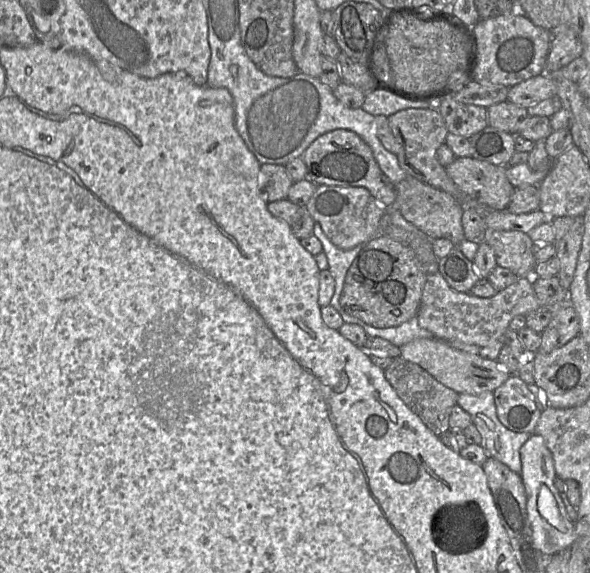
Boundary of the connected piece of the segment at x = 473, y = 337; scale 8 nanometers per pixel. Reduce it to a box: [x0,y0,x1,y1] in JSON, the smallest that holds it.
[416,272,551,348]

